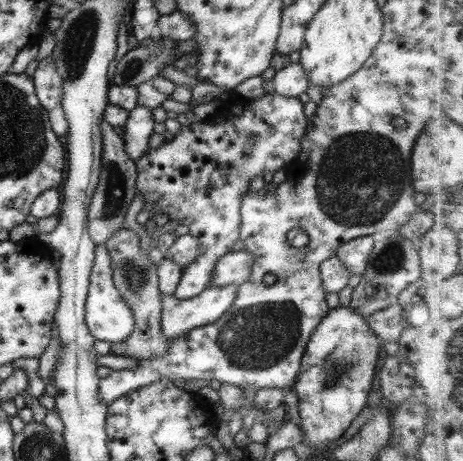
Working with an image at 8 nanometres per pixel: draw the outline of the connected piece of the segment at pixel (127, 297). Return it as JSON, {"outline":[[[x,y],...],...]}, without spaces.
{"outline":[[[126,228],[116,229],[104,243],[111,260],[111,277],[113,287],[119,297],[131,311],[134,321],[133,331],[125,340],[113,343],[109,347],[109,355],[134,360],[159,359],[165,355],[168,343],[161,335],[161,295],[158,290],[158,264],[147,259],[148,251],[141,251],[139,236]]]}

